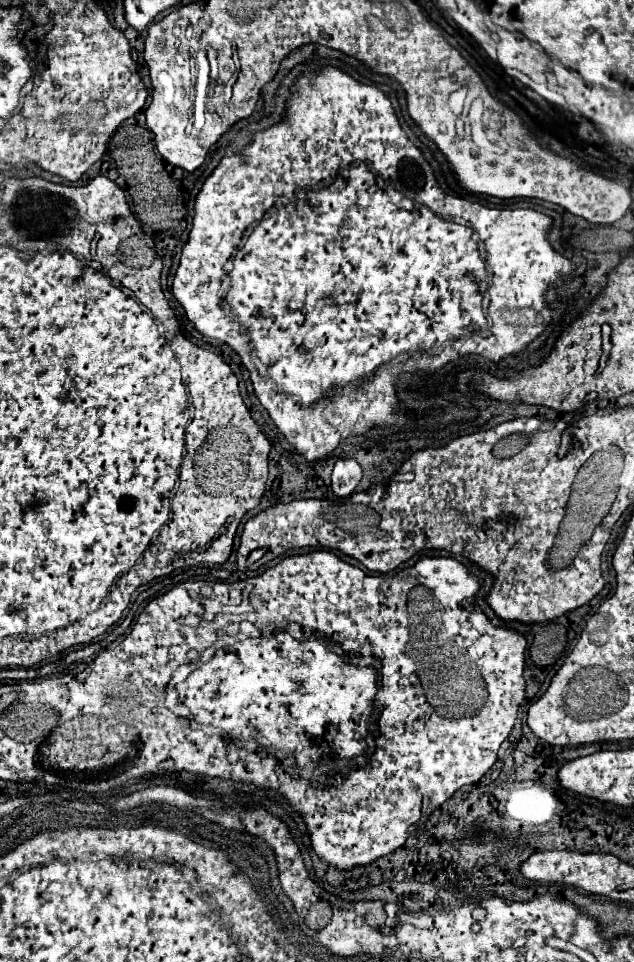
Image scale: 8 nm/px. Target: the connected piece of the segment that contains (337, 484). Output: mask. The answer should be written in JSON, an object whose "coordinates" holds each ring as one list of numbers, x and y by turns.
{"coordinates":[[338,460,332,470,332,492,338,498,346,498,354,492,362,480,362,468,356,460]]}

